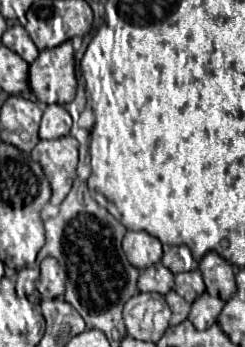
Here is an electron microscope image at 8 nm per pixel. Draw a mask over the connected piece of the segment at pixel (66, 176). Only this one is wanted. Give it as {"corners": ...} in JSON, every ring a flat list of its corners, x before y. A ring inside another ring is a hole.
{"corners":[[62,136,56,140,40,140,30,156,42,164,42,170,52,186,50,204,60,204,72,188,78,164,78,140]]}

